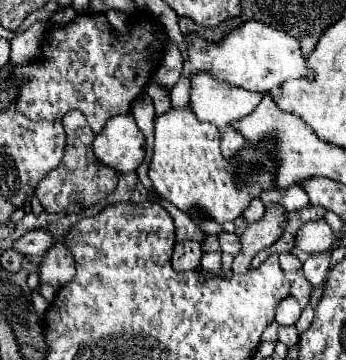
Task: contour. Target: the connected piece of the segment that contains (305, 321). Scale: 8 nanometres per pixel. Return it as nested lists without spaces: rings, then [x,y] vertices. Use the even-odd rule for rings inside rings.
[[[308,305],[304,311],[302,311],[302,315],[300,315],[300,319],[298,319],[298,323],[296,323],[296,329],[298,329],[298,335],[302,335],[310,325],[312,325],[312,317],[314,317],[314,311],[312,311],[312,307]]]

